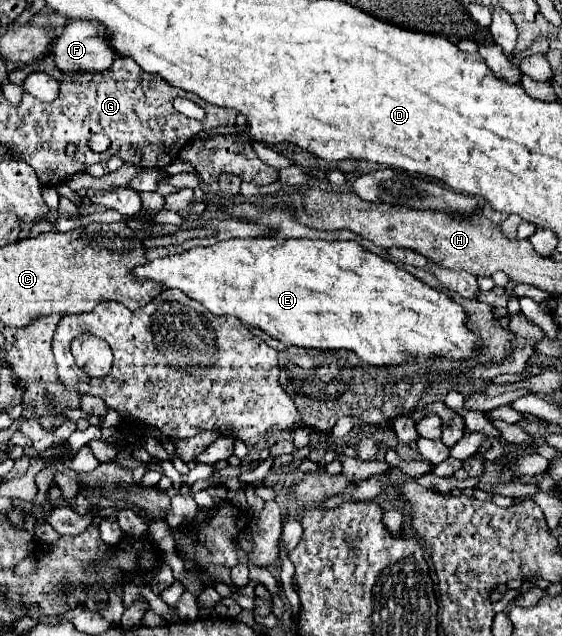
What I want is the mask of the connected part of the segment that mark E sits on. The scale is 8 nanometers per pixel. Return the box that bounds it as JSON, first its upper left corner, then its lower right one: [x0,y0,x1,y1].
[132,239,480,365]

